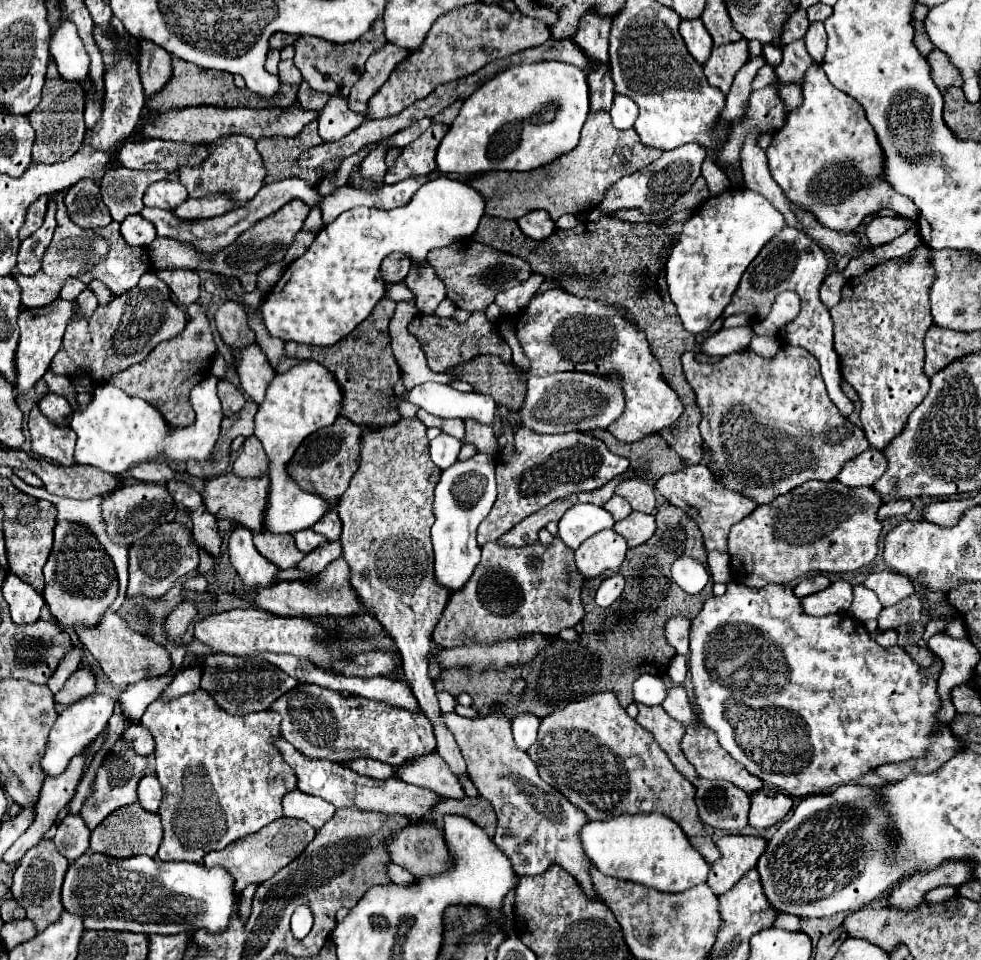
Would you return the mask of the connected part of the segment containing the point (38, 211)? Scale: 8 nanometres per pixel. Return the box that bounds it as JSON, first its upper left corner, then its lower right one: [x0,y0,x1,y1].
[19,196,49,240]

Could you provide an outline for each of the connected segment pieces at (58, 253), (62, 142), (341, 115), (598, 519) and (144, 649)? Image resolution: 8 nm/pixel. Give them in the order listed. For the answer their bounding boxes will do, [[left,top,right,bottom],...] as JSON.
[[15,192,151,308],[29,62,85,164],[319,96,365,142],[559,504,615,550],[77,610,173,686]]

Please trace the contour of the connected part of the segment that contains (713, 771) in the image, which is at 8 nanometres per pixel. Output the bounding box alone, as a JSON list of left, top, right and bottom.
[681,700,765,794]

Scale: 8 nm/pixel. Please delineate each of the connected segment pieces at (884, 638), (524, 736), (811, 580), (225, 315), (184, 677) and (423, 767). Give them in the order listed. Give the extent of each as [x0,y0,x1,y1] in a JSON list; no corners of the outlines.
[[875,630,897,648],[513,714,541,750],[793,574,831,598],[215,300,255,350],[161,666,201,698],[397,752,465,798]]

